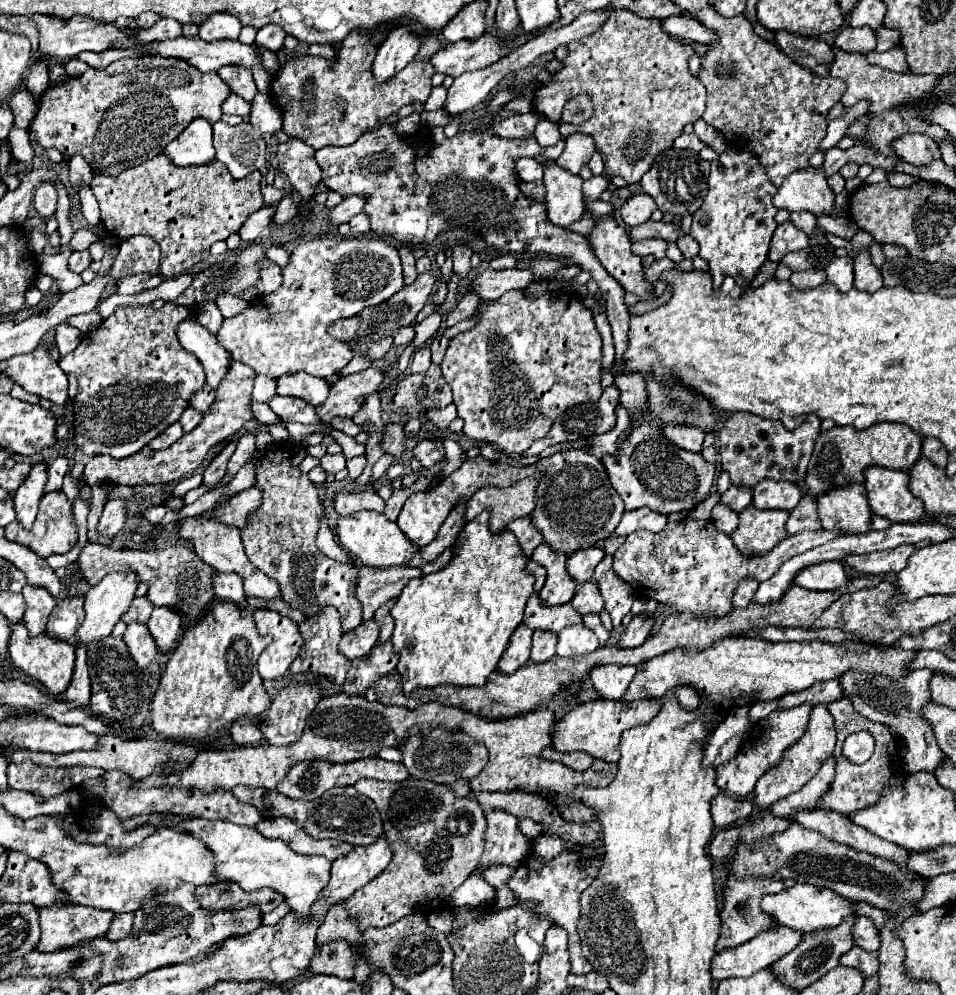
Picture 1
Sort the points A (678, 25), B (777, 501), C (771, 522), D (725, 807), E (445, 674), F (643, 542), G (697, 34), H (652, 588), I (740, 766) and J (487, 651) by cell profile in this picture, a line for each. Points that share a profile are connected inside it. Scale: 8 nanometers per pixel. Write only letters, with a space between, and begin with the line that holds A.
A G
B
C
D
E J
F H
I

